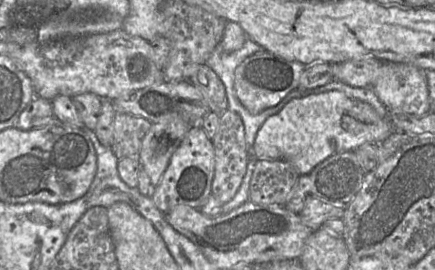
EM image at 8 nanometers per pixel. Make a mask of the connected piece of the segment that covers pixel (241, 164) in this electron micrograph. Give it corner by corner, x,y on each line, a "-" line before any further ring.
227,110
219,116
219,125
212,139
215,169
211,196
223,205
237,193
249,162
249,146
245,140
241,117

